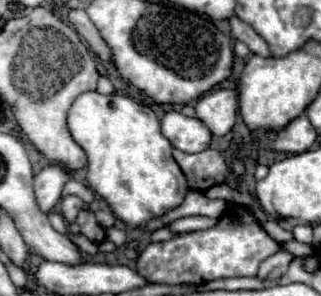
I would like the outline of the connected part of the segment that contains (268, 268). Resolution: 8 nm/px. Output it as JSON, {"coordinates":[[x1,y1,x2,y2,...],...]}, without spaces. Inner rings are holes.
{"coordinates":[[278,251,278,253,274,253,272,257,268,257,268,259,260,265,258,277,260,277,260,279,280,279,280,277,286,273,286,269,288,269,288,265,290,265,292,259,294,259,294,257,292,257,288,251]]}

